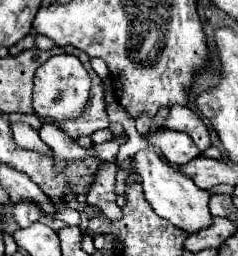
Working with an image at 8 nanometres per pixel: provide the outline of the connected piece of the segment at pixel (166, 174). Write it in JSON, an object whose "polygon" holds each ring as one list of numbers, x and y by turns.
{"polygon":[[151,148,139,150,131,160,129,160,129,170,133,170,143,184,143,194,145,200,151,204,151,208,171,224,183,228,185,232,193,234,201,228,207,228,211,224,211,212,207,208,209,202,209,192,201,190,193,184,191,178,187,178,179,168,167,164,159,154,155,154]]}

